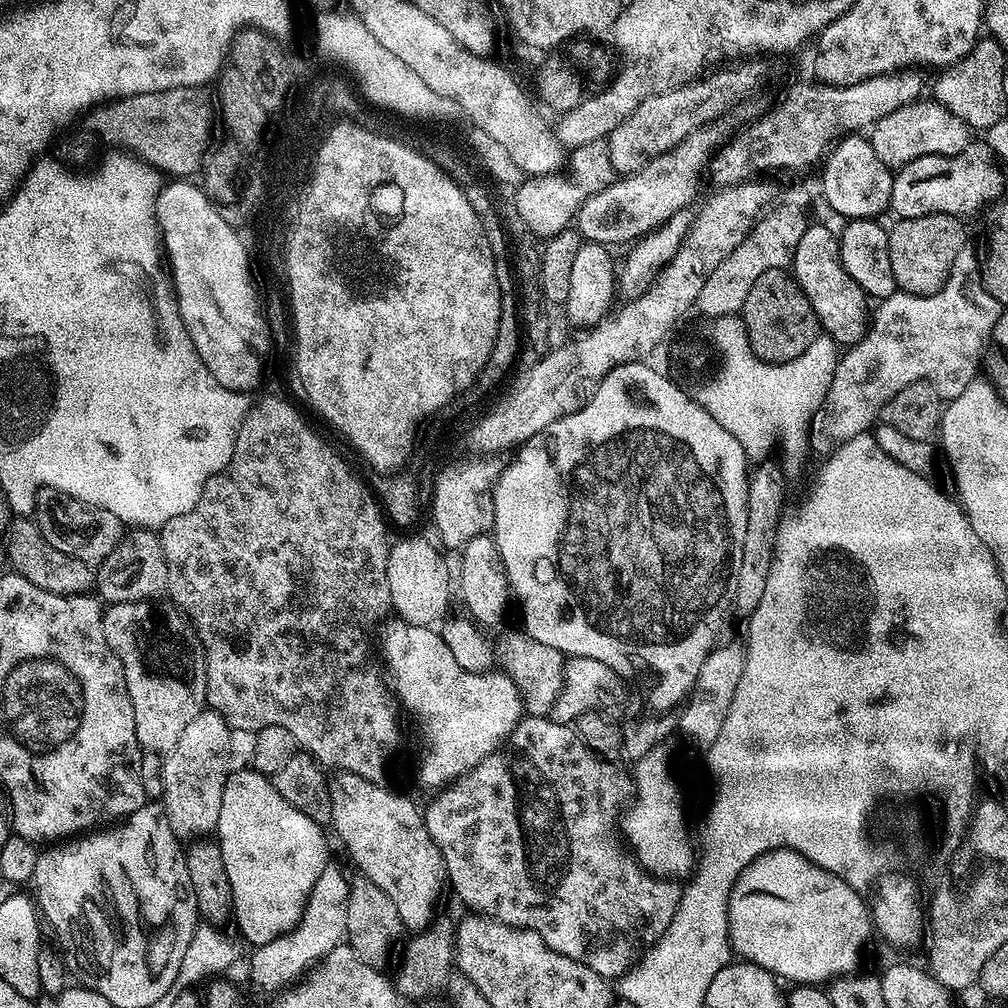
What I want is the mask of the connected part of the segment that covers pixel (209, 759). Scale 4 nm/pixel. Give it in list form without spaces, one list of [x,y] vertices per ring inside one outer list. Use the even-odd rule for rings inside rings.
[[[202,710],[190,723],[174,750],[170,750],[162,760],[164,794],[162,807],[170,822],[170,830],[181,841],[192,842],[197,838],[208,838],[218,826],[218,814],[222,810],[222,790],[228,781],[230,765],[228,751],[232,748],[233,729],[217,712]]]

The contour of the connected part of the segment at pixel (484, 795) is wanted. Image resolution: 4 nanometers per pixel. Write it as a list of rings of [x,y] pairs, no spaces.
[[[525,715],[520,723],[510,733],[512,752],[497,750],[488,756],[483,756],[477,764],[464,775],[456,777],[450,784],[439,789],[436,796],[423,809],[424,825],[434,838],[438,850],[444,859],[444,870],[447,883],[456,891],[456,896],[473,913],[497,920],[511,928],[534,930],[542,938],[550,950],[558,950],[566,958],[574,958],[574,962],[582,962],[590,966],[599,976],[619,978],[644,955],[645,951],[659,940],[660,936],[670,926],[674,914],[680,905],[681,885],[665,881],[645,872],[640,867],[635,855],[627,847],[620,845],[620,836],[616,833],[616,815],[620,812],[620,803],[630,796],[630,776],[616,769],[611,760],[603,760],[598,753],[590,750],[582,742],[575,727],[557,724],[548,716]]]

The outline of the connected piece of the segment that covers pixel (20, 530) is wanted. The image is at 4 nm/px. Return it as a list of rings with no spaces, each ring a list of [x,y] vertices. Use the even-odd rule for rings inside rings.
[[[13,519],[7,528],[6,542],[11,571],[26,578],[26,582],[34,582],[34,586],[42,586],[42,590],[50,590],[50,594],[63,596],[87,596],[93,591],[96,583],[93,565],[78,562],[78,558],[62,554],[62,550],[54,550],[54,546],[40,536],[40,527],[35,519]]]

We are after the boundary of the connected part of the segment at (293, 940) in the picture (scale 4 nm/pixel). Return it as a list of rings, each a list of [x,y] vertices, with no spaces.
[[[335,862],[325,864],[322,874],[311,888],[307,906],[303,910],[300,922],[291,932],[278,939],[272,939],[266,944],[259,945],[253,952],[250,962],[250,972],[253,980],[264,988],[278,990],[298,977],[301,977],[321,957],[329,953],[336,945],[347,939],[346,921],[347,907],[349,905],[350,880],[340,870]]]

